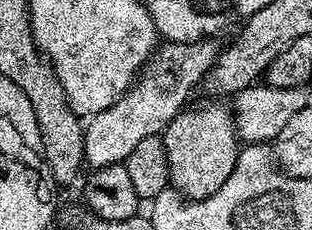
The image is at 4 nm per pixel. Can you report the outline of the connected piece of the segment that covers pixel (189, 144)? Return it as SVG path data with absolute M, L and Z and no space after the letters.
M222 104L187 106L172 118L160 137L170 171L169 187L179 196L187 200L203 200L216 194L216 190L228 182L228 174L232 174L236 166L240 141L227 105L226 108Z

